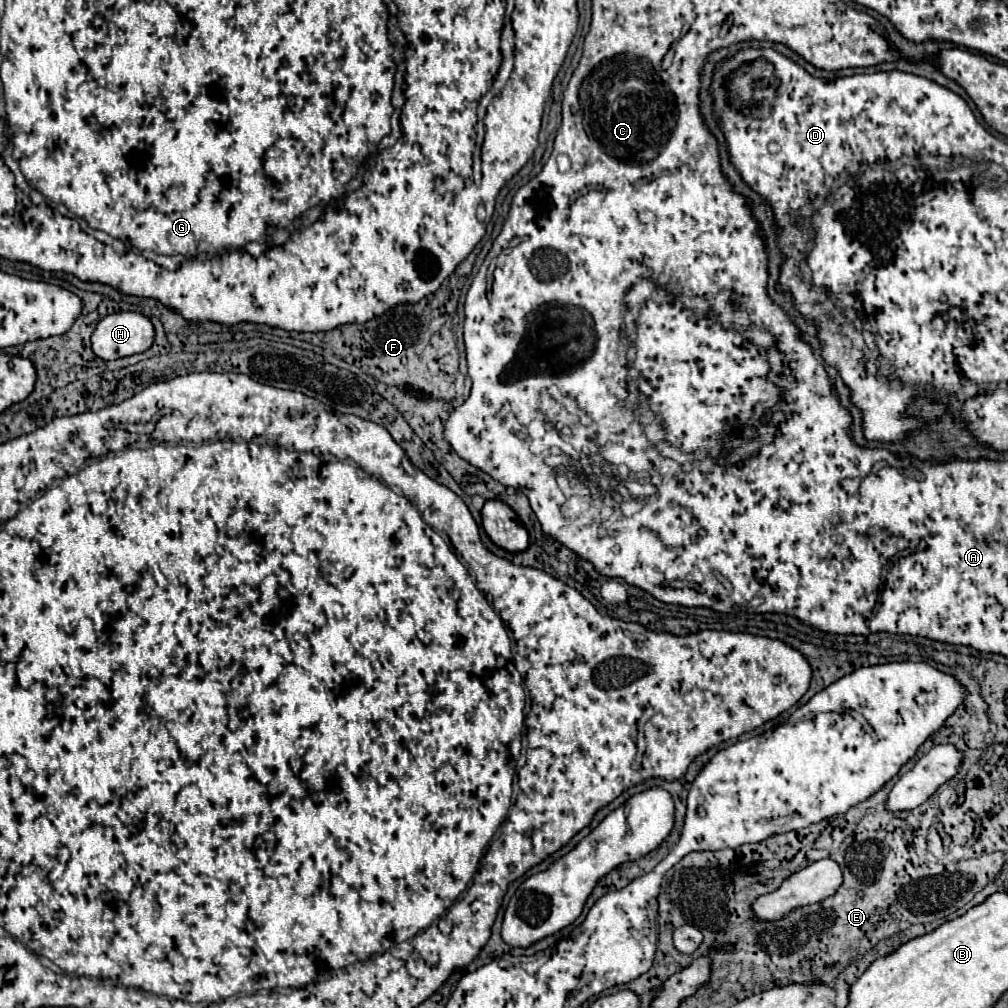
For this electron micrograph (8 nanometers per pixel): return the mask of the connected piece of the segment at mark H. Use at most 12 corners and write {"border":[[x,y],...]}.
{"border":[[137,312],[105,316],[93,354],[117,360],[153,344],[153,324]]}

